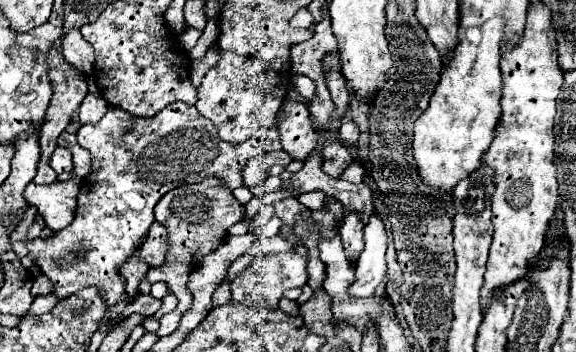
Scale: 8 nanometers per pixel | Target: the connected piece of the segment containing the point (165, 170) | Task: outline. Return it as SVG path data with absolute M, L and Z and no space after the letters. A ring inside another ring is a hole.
M174 102L166 106L154 118L134 118L126 114L126 110L110 106L100 122L80 126L78 142L92 154L92 172L80 184L74 220L70 226L52 232L52 236L48 238L38 236L34 240L26 240L26 246L28 256L42 268L42 274L46 274L52 280L54 294L58 296L58 300L67 298L83 288L96 286L104 294L108 306L126 300L120 268L146 238L150 224L154 222L154 206L166 192L182 184L194 184L198 180L204 180L206 176L218 176L222 182L228 184L230 190L234 190L242 184L242 170L252 156L280 150L280 136L276 128L254 134L250 140L242 144L222 142L216 134L214 124L210 120L204 120L194 106L188 106L184 102ZM78 242L84 242L88 246L84 258L76 258L72 254Z

